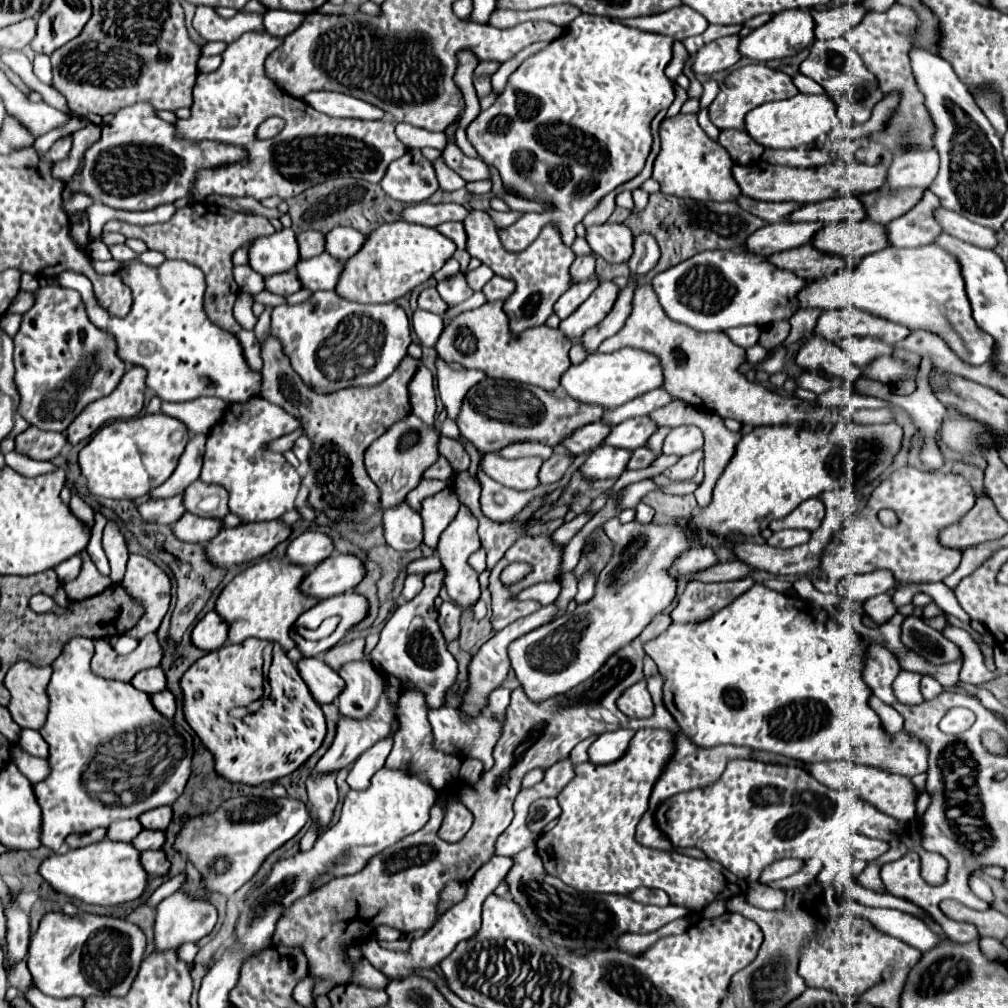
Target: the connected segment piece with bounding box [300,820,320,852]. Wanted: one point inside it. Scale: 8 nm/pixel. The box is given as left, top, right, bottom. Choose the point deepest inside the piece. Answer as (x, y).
(309, 838)

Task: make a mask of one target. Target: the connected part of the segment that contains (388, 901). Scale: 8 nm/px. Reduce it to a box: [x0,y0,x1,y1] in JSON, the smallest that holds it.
[272,612,672,984]

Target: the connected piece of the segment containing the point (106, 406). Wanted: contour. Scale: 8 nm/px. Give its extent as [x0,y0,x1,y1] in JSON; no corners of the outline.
[66,366,146,444]

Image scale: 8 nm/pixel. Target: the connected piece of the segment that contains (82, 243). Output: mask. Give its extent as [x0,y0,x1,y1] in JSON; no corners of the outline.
[70,211,89,248]

